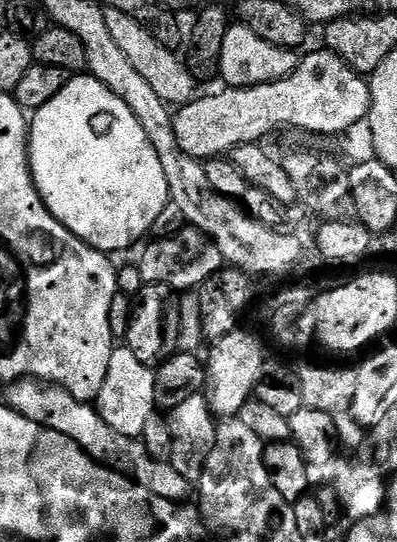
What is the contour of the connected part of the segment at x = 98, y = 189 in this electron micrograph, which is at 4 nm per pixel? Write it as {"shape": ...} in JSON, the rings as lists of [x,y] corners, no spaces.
{"shape":[[[91,75],[73,76],[46,107],[31,114],[28,165],[44,206],[78,239],[109,255],[130,248],[135,241],[143,242],[170,199],[166,171],[162,171],[158,151],[154,151],[150,139],[146,139],[146,131],[142,131],[142,123],[138,123],[134,111],[114,91]]]}

